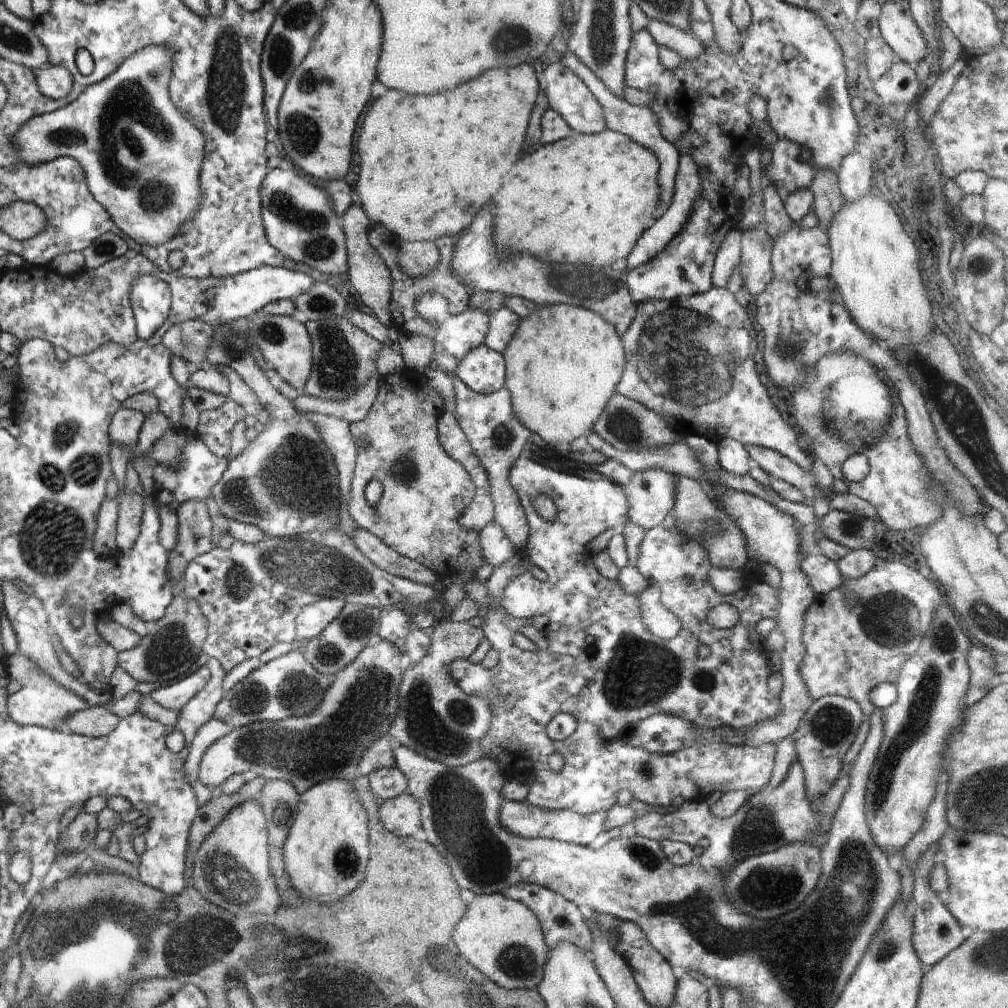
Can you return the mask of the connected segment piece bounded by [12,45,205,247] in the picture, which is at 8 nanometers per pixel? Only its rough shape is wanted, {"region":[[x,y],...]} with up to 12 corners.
{"region":[[148,45],[15,129],[138,244],[200,208],[202,133]]}

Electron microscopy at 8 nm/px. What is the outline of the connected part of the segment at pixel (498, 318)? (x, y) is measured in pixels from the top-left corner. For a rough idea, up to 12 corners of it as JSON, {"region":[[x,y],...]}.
{"region":[[505,306],[490,316],[484,344],[503,353],[522,319]]}

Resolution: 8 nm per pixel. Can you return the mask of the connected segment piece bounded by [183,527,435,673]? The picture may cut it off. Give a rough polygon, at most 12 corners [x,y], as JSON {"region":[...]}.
{"region":[[340,529],[193,558],[202,652],[230,672],[311,600],[420,609],[434,589]]}

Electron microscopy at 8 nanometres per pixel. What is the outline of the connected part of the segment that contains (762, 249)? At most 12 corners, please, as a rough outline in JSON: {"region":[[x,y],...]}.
{"region":[[764,225],[741,232],[738,267],[752,296],[772,280],[772,240]]}

